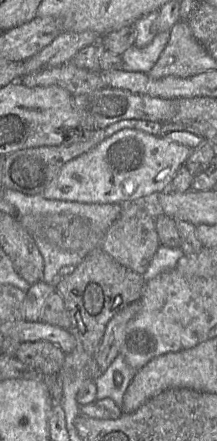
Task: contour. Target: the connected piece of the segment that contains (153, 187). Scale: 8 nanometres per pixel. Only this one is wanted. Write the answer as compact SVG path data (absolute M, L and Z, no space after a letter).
M122 129L90 151L67 162L41 193L47 199L80 203L126 203L167 190L193 150L157 135Z

